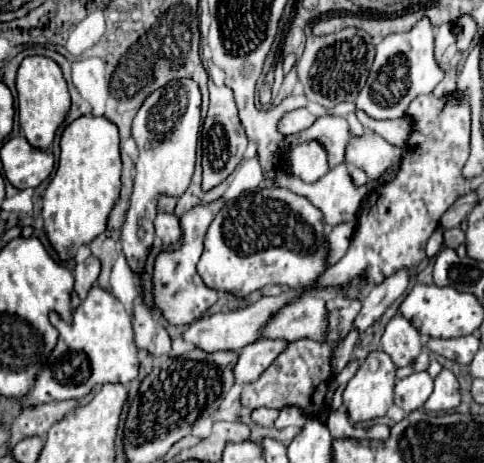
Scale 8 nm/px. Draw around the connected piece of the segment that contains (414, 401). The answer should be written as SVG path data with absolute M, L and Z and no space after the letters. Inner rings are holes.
M427 371L413 373L395 385L395 405L405 413L421 409L433 391L433 379Z

